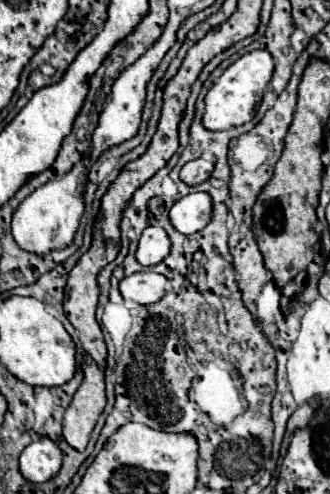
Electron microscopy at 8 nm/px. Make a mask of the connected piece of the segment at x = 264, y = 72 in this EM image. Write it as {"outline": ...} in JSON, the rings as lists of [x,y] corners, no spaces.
{"outline":[[[264,49],[244,53],[240,59],[236,59],[206,93],[204,97],[206,111],[202,115],[202,125],[210,131],[224,131],[250,121],[256,113],[258,103],[262,101],[264,89],[272,79],[272,71],[274,71],[274,59]]]}

